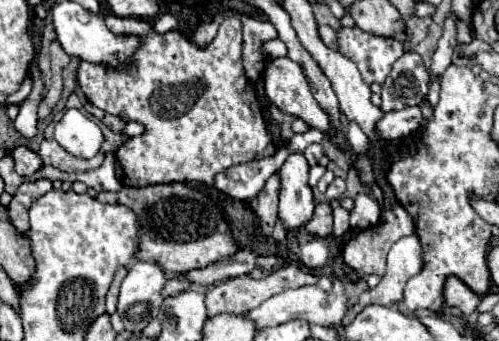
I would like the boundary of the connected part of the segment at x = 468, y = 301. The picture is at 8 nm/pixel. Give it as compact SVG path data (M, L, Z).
M456 277L446 279L442 297L444 297L444 307L458 307L464 315L470 315L472 311L476 311L478 303L480 303L480 297Z

